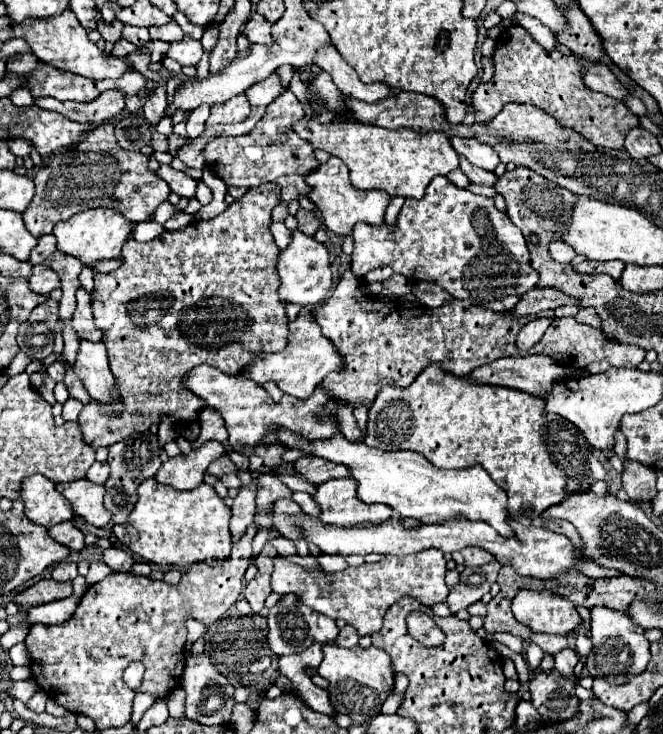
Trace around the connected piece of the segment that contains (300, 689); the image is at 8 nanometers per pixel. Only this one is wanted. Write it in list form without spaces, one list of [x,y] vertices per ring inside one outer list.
[[[314,643],[312,647],[308,647],[306,651],[302,653],[294,653],[290,657],[280,657],[278,659],[278,665],[280,665],[280,673],[286,675],[290,681],[292,681],[292,689],[294,693],[308,705],[312,707],[314,711],[320,711],[320,713],[326,713],[330,717],[336,715],[332,703],[330,703],[330,697],[328,697],[328,691],[324,689],[318,689],[312,679],[310,679],[310,671],[320,665],[320,659],[322,659],[322,643]]]

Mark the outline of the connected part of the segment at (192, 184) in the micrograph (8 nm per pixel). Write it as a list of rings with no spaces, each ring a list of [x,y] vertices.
[[[160,165],[156,175],[160,179],[164,179],[168,183],[168,187],[174,193],[178,193],[180,197],[194,197],[194,193],[196,193],[196,179],[192,179],[190,175],[182,173],[182,171],[174,171],[170,165]]]

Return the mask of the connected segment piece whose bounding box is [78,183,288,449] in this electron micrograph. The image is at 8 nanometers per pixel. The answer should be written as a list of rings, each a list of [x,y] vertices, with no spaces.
[[[262,183],[254,189],[248,189],[246,195],[242,195],[240,199],[236,199],[232,205],[228,205],[228,209],[224,213],[220,213],[218,217],[214,219],[208,219],[208,221],[192,221],[186,229],[180,229],[180,231],[164,231],[160,237],[156,237],[154,241],[150,243],[138,243],[134,239],[128,239],[124,249],[122,249],[122,267],[118,267],[116,271],[108,273],[108,275],[102,275],[102,273],[96,273],[94,275],[94,293],[92,293],[92,311],[94,311],[94,323],[96,327],[100,327],[104,331],[104,345],[108,349],[108,359],[110,359],[110,369],[112,369],[112,375],[116,379],[116,385],[120,389],[120,395],[122,395],[122,403],[126,407],[126,411],[120,415],[120,417],[106,417],[102,411],[100,411],[100,403],[88,403],[84,405],[80,417],[78,417],[78,427],[82,431],[82,439],[84,443],[88,443],[90,447],[98,449],[98,447],[110,447],[114,445],[116,441],[120,439],[128,439],[132,433],[142,433],[146,429],[150,429],[152,421],[158,421],[164,417],[164,415],[172,415],[176,421],[194,421],[198,417],[198,413],[204,409],[204,401],[200,397],[196,397],[194,393],[190,393],[188,389],[184,389],[182,385],[182,377],[184,373],[188,373],[190,369],[194,369],[196,365],[210,365],[210,367],[216,367],[224,373],[230,373],[230,375],[238,375],[242,373],[242,369],[252,361],[254,353],[258,351],[280,351],[280,347],[286,345],[286,337],[288,337],[288,317],[286,317],[286,303],[282,299],[278,299],[276,291],[280,287],[280,275],[276,271],[276,259],[278,259],[278,253],[280,249],[276,247],[274,243],[274,237],[268,229],[270,225],[270,213],[272,209],[278,205],[280,201],[280,187],[274,185],[274,183]]]

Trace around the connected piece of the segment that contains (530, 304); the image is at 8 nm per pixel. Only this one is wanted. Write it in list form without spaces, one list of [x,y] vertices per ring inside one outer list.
[[[532,289],[522,295],[520,303],[508,311],[510,317],[526,317],[526,315],[536,315],[538,311],[544,309],[556,309],[560,305],[578,305],[576,299],[562,295],[560,291],[554,289]]]

